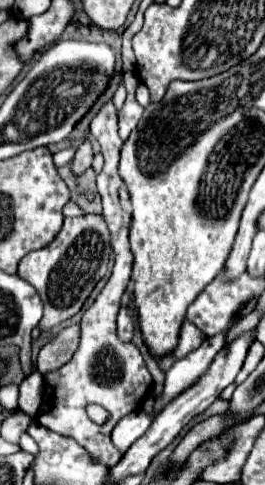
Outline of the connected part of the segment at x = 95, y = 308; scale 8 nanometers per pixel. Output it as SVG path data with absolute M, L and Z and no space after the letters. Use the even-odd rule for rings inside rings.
M106 103L102 111L94 117L90 131L94 139L102 145L104 155L104 167L98 173L98 193L102 195L102 217L110 229L110 243L112 251L116 255L116 263L112 269L112 275L106 283L106 287L100 291L96 301L90 305L90 309L84 313L80 321L82 329L82 341L70 363L62 365L60 369L44 375L44 399L38 409L36 421L60 435L76 439L82 447L90 451L98 463L116 465L118 459L122 459L122 453L114 447L110 433L114 425L128 413L138 411L142 403L146 401L150 387L152 387L152 375L144 363L144 357L140 349L134 343L122 343L116 333L116 315L122 299L122 291L126 291L130 283L132 273L132 251L128 245L128 229L130 229L130 215L120 207L118 189L122 187L122 179L118 175L118 161L120 161L120 149L122 139L118 137L118 121L114 113L114 103ZM96 403L104 405L104 409L110 411L110 421L106 425L94 425L86 415L86 405Z

